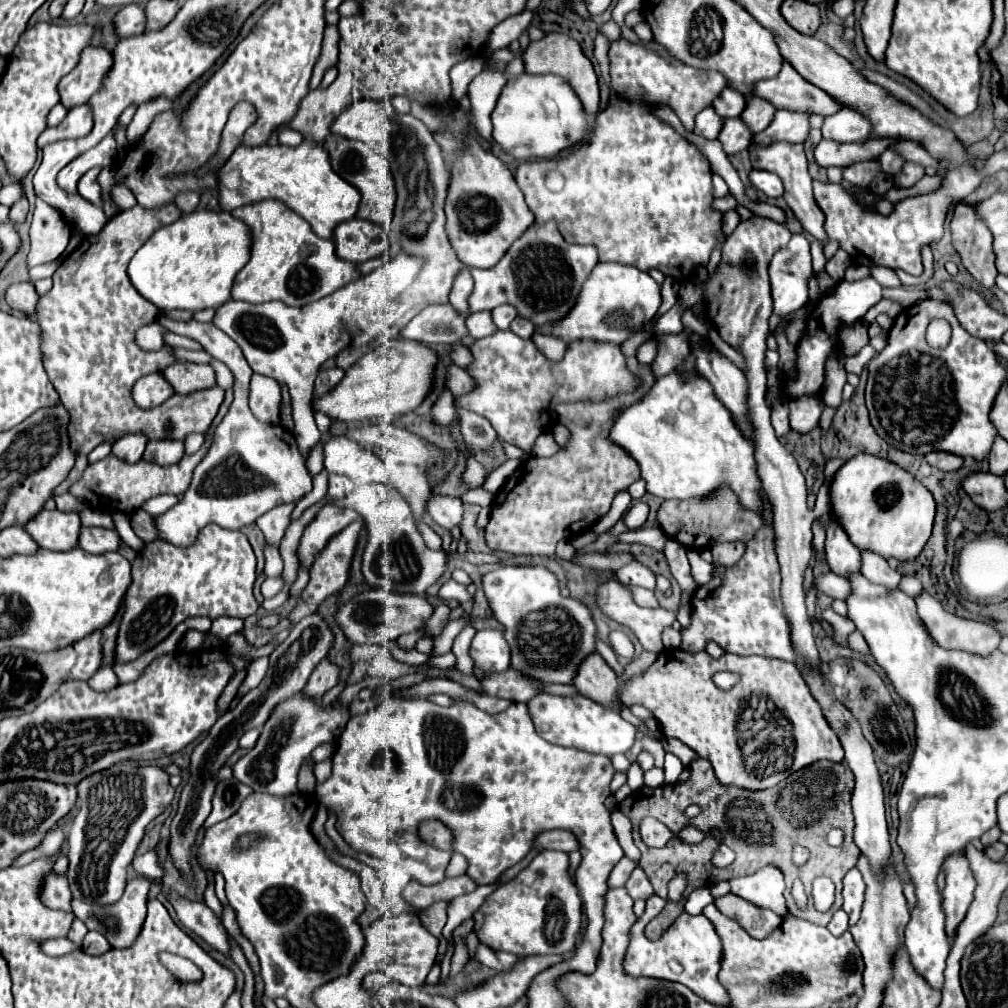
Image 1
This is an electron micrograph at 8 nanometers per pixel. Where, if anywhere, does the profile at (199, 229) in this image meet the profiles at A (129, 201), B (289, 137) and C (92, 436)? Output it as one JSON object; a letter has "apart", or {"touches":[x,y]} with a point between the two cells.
{"A":"apart","B":"apart","C":{"touches":[134,254]}}

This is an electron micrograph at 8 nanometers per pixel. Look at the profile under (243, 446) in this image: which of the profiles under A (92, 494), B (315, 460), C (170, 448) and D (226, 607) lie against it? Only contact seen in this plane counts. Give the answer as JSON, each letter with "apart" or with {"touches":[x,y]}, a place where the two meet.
{"A":{"touches":[197,465]},"B":{"touches":[307,467]},"C":"apart","D":{"touches":[197,535]}}

